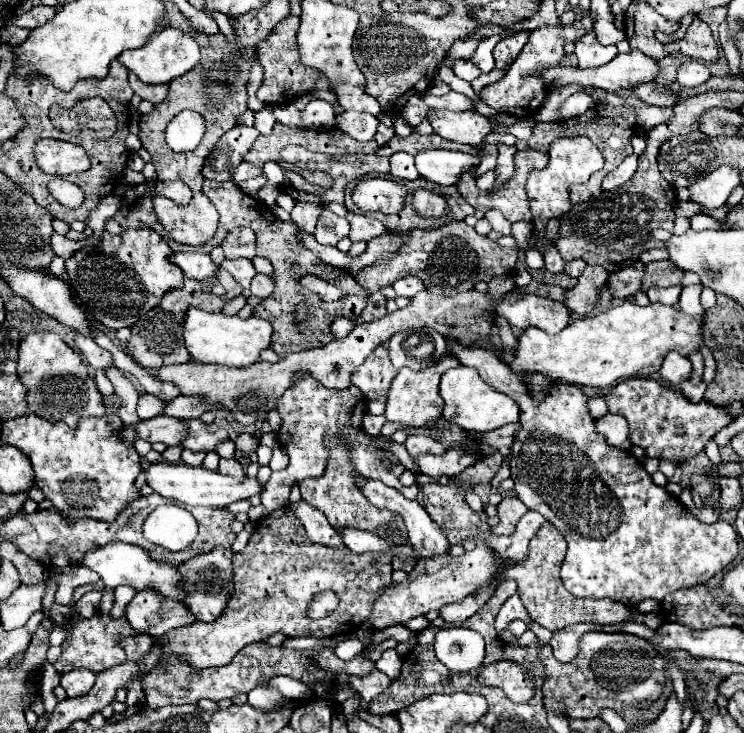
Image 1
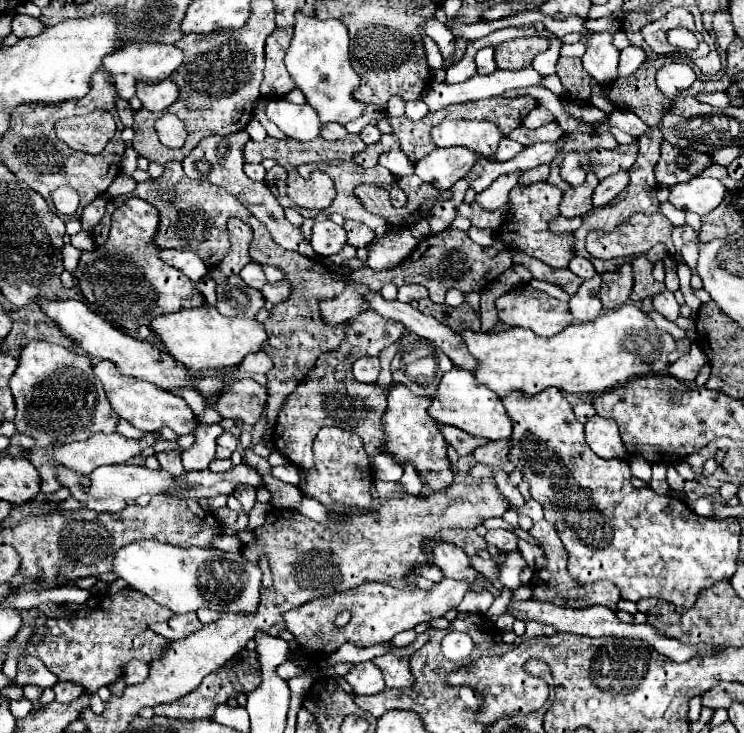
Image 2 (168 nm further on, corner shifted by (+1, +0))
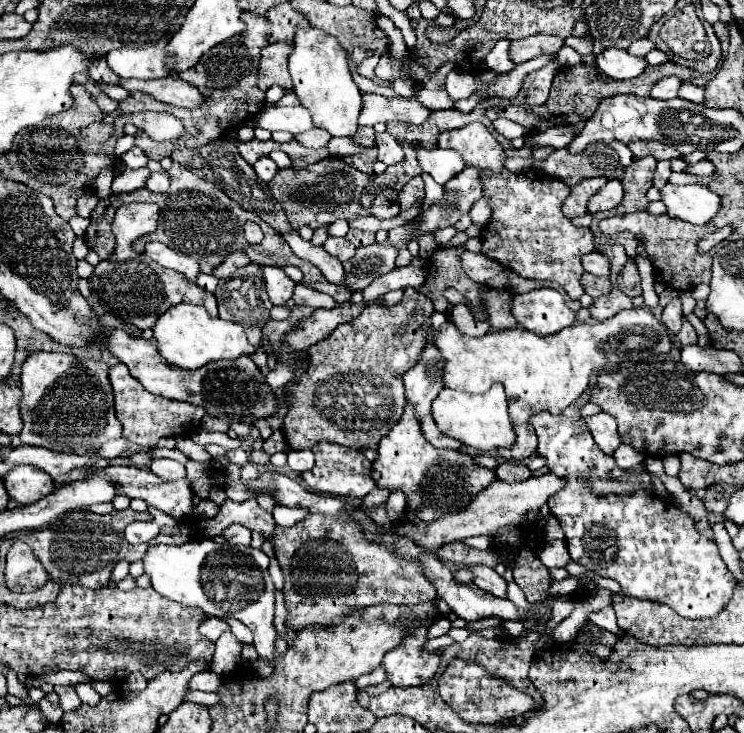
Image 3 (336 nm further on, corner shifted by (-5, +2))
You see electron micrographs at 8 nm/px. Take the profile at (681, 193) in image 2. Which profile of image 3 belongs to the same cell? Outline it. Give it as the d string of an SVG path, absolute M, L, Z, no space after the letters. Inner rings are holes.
M671 185L661 189L661 201L667 205L671 217L689 221L693 225L709 223L721 209L721 197L703 185Z

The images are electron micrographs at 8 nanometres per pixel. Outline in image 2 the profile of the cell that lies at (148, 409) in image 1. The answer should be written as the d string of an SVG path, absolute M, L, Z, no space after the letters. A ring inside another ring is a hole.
M99 361L95 365L95 375L103 383L107 399L109 399L113 411L121 419L129 421L133 427L137 427L141 431L159 431L163 427L169 427L177 435L195 433L195 429L197 429L199 423L197 423L193 411L189 409L189 405L185 403L183 397L167 393L167 391L163 391L163 389L147 383L147 381L139 381L139 379L131 379L131 377L119 375L119 369L111 361Z

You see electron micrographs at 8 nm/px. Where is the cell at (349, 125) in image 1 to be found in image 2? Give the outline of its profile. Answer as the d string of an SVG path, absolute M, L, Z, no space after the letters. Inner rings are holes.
M327 123L321 127L319 137L325 141L339 141L339 139L347 137L347 129L343 125L337 125L337 123Z

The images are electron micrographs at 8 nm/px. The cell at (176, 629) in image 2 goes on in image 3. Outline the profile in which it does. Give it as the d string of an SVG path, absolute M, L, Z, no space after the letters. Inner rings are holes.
M207 617L207 619L199 625L199 631L201 631L203 637L209 639L209 641L217 641L217 637L219 637L225 629L229 629L229 625L227 625L223 619L217 619L217 617Z

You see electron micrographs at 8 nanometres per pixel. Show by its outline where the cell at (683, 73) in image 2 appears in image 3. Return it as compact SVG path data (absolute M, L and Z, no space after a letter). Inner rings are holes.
M663 77L661 81L657 81L657 85L653 85L651 89L651 97L655 99L673 99L679 93L679 87L683 85L683 81L679 77Z

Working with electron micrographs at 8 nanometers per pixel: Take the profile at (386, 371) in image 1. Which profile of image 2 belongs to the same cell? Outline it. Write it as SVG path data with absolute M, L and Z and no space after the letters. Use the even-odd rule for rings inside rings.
M361 357L359 361L355 361L353 375L357 381L373 383L379 377L379 359L377 357Z

